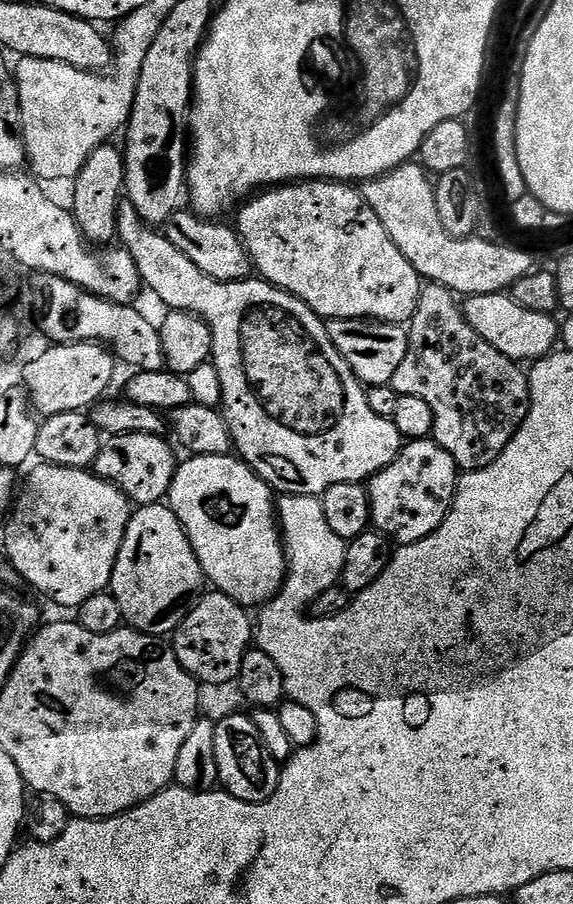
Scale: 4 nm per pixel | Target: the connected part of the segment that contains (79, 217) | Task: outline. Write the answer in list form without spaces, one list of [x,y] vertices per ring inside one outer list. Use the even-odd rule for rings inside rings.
[[[109,142],[94,154],[82,166],[82,170],[76,175],[72,192],[71,211],[76,218],[76,224],[80,227],[80,233],[92,246],[108,246],[116,240],[116,223],[122,207],[122,197],[125,195],[124,186],[124,158],[119,147]]]

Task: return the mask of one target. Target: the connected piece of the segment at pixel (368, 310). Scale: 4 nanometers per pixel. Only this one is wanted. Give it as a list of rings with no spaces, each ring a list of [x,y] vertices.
[[[306,180],[283,186],[273,186],[253,195],[239,209],[239,212],[240,217],[234,221],[234,224],[240,233],[240,239],[248,247],[248,255],[252,258],[255,271],[275,288],[281,288],[284,292],[289,292],[291,296],[298,297],[306,306],[313,308],[317,316],[325,321],[385,320],[391,324],[404,324],[411,321],[414,310],[418,306],[422,278],[414,270],[414,266],[410,266],[410,262],[404,257],[402,250],[398,250],[398,246],[392,241],[390,234],[386,234],[386,226],[382,226],[382,222],[378,222],[378,214],[374,214],[374,210],[370,210],[370,206],[364,201],[364,193],[359,187],[335,180]]]

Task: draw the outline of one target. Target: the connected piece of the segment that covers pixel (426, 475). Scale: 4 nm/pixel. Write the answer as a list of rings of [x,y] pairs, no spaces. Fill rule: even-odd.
[[[435,440],[407,441],[398,458],[367,481],[371,527],[400,546],[422,542],[422,538],[434,534],[434,530],[442,526],[456,497],[457,483],[458,469],[454,458],[450,458]]]

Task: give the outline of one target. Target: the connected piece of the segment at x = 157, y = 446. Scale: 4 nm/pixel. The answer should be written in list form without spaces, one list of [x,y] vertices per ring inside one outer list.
[[[122,434],[105,439],[101,443],[94,471],[103,480],[118,486],[133,505],[161,503],[167,497],[178,467],[178,459],[166,441],[164,436],[150,434]]]

